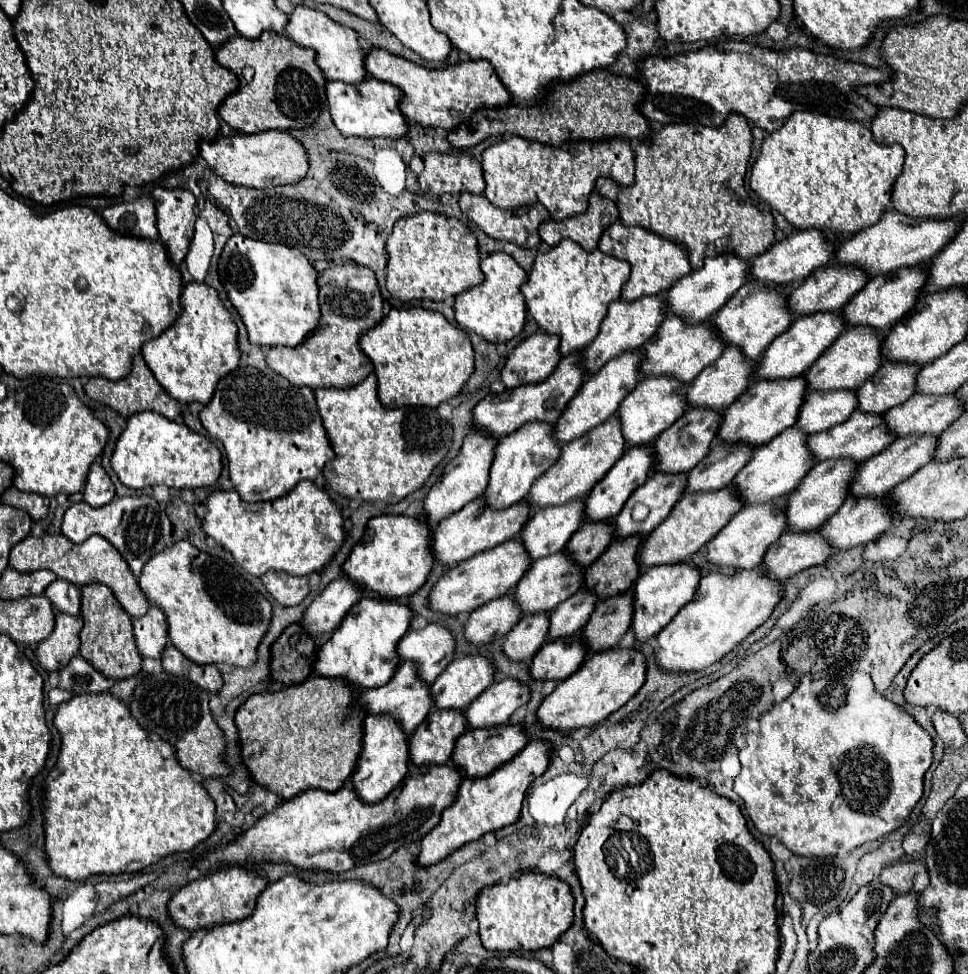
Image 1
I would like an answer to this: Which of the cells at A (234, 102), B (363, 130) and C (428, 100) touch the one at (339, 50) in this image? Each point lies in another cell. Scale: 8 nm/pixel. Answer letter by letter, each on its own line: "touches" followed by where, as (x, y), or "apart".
A: touches (307, 47)
B: touches (346, 82)
C: touches (363, 64)

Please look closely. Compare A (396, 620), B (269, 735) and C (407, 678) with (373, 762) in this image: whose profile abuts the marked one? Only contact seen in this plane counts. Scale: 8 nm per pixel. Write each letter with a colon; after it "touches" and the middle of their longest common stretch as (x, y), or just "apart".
A: apart
B: touches (361, 748)
C: touches (394, 719)

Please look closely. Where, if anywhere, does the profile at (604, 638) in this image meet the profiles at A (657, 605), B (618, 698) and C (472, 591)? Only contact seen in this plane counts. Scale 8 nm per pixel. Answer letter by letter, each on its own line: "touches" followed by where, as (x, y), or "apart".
A: touches (632, 607)
B: touches (604, 649)
C: apart

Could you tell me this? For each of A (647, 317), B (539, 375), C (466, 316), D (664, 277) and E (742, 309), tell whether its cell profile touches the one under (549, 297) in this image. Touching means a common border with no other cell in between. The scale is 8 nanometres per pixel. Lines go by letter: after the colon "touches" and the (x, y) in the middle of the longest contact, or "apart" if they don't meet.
A: touches (601, 324)
B: touches (555, 336)
C: touches (523, 293)
D: touches (618, 259)
E: apart

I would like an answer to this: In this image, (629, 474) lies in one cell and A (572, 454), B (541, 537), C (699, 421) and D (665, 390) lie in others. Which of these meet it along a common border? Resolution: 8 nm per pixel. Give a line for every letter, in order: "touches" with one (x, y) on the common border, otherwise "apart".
A: touches (605, 475)
B: touches (584, 508)
C: touches (653, 457)
D: touches (640, 446)

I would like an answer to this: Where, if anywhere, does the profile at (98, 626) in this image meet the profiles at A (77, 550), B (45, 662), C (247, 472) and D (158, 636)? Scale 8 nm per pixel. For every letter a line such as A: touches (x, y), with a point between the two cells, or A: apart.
A: touches (112, 593)
B: touches (80, 632)
C: apart
D: touches (134, 640)

